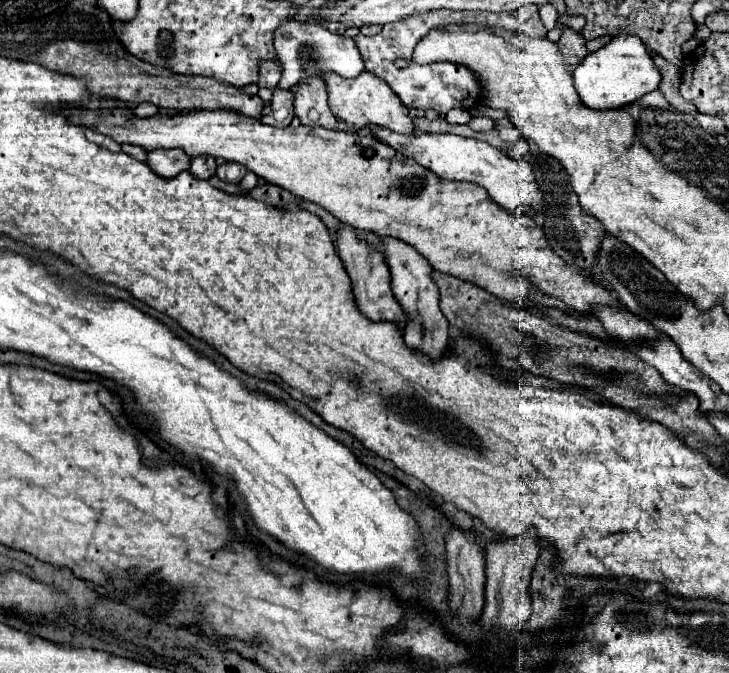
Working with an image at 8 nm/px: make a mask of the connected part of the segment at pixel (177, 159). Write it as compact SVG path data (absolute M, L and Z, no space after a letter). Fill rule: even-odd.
M158 148L158 150L150 150L146 152L148 154L148 166L164 176L164 178L172 178L176 174L180 174L182 170L188 170L190 168L190 158L180 150L166 150L166 148Z

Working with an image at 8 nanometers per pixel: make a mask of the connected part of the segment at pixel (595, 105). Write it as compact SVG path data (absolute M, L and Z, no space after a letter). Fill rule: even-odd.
M620 34L612 38L610 44L588 54L572 70L572 76L580 100L592 110L612 110L612 108L628 106L634 100L642 98L644 94L656 90L662 80L650 54L646 52L646 46L638 36L632 34Z

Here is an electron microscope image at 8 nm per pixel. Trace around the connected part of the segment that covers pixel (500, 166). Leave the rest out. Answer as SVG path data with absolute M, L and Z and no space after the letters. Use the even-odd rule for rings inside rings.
M368 126L366 128L372 136L376 136L380 142L392 146L396 152L414 158L424 168L432 170L434 174L446 178L446 180L466 180L482 186L490 198L506 208L512 214L536 214L544 210L544 196L534 180L532 166L526 160L510 158L508 154L502 154L498 148L490 146L488 142L476 140L476 138L462 138L456 134L398 134L384 126Z

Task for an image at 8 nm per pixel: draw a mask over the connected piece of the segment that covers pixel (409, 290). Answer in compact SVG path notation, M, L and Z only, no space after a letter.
M356 230L356 234L372 246L382 244L382 252L392 274L392 292L396 300L400 302L400 306L408 312L408 316L412 316L412 324L404 328L406 346L422 352L430 360L442 358L448 344L448 320L440 312L440 292L438 292L436 282L432 280L432 266L428 264L428 260L420 252L416 252L416 248L408 246L402 240L396 240L390 236L384 238L374 232L364 232L364 230Z

